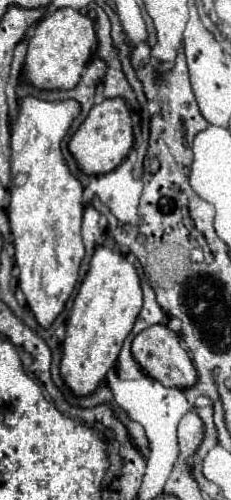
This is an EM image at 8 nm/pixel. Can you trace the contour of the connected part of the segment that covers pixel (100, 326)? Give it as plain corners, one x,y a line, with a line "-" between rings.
114,242
98,244
74,298
66,338
62,342
64,358
60,362
60,372
76,396
88,394
102,384
106,372
116,364
122,342
130,334
142,306
143,294
136,266
116,250

